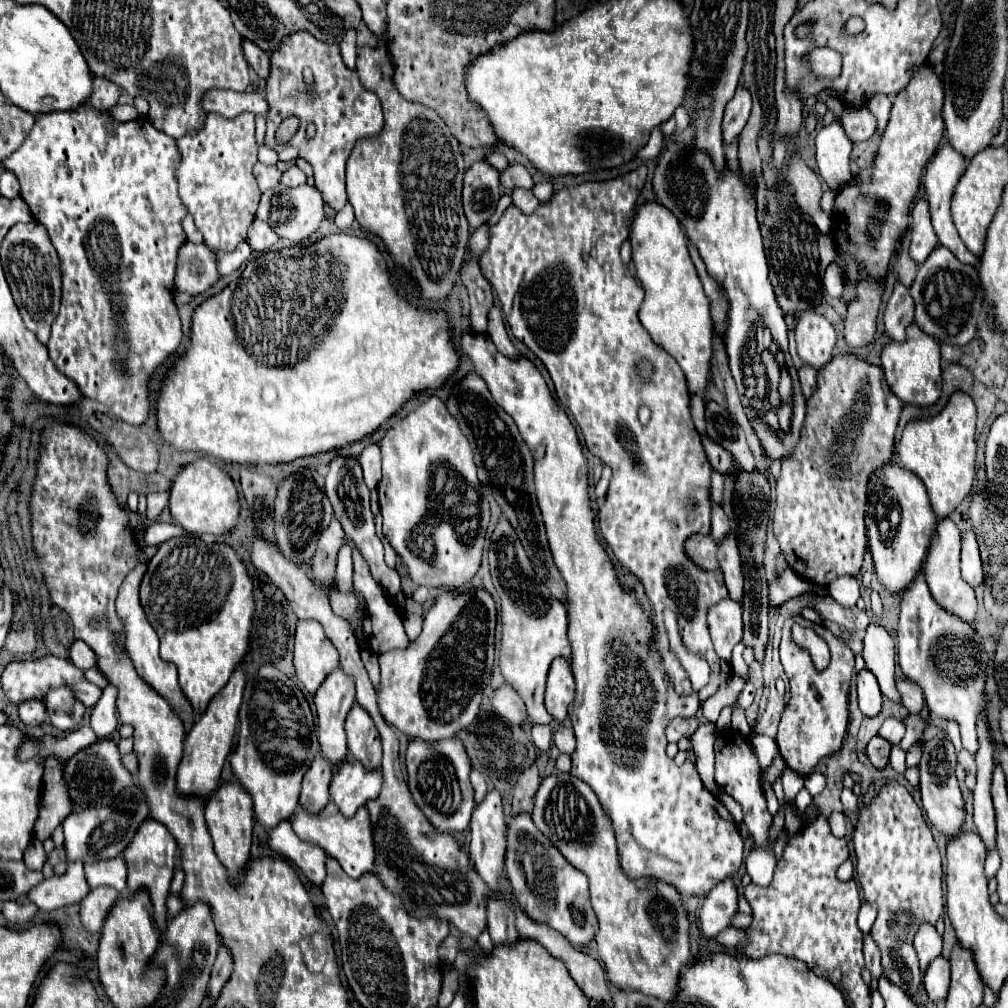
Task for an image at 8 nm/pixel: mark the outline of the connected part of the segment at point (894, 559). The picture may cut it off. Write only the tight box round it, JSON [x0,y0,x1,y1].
[865,463,935,593]

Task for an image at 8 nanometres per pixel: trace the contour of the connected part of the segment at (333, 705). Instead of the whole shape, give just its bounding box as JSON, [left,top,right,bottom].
[315,667,355,765]

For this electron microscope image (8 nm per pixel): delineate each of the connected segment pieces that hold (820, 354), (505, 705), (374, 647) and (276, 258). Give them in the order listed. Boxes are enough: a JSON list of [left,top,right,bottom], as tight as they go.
[[795,311,835,369],[493,685,527,723],[353,549,409,655],[157,235,459,465]]

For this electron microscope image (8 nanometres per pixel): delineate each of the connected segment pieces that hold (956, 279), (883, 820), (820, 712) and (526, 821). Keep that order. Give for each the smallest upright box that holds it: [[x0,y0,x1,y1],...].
[[911,245,985,345],[853,781,943,995],[777,615,853,775],[505,813,597,947]]

